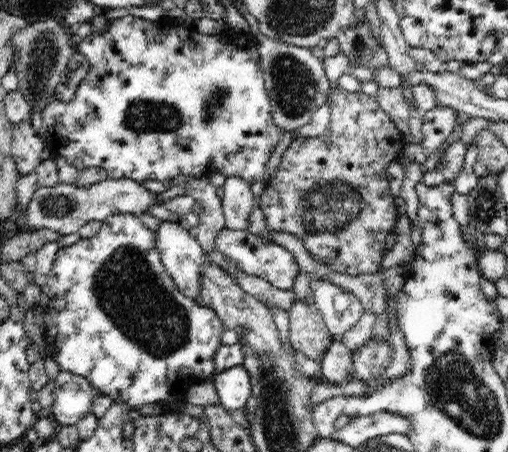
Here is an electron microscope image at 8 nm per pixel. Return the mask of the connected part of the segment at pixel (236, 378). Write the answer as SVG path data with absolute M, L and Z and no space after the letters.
M241 365L214 372L210 380L219 397L220 404L226 409L244 408L251 394L249 373Z

